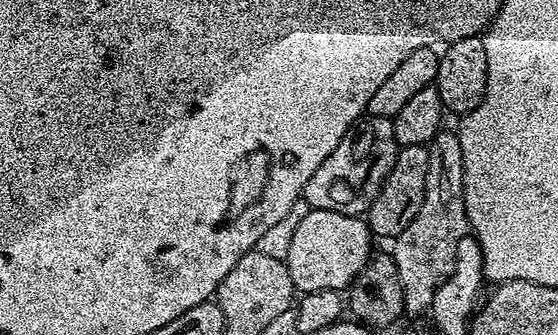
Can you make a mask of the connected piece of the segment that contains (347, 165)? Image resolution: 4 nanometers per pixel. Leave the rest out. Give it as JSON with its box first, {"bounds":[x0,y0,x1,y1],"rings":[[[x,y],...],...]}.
{"bounds":[302,115,397,216],"rings":[[[377,115],[357,119],[346,137],[338,141],[338,149],[334,149],[334,153],[330,153],[330,157],[318,165],[314,177],[306,181],[302,198],[309,208],[317,211],[363,216],[374,197],[378,197],[384,179],[394,165],[397,150],[391,119]]]}

